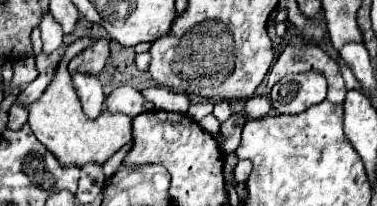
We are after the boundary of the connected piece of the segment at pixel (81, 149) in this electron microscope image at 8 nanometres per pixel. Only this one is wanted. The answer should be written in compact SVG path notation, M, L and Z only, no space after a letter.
M82 38L82 40L76 40L74 44L70 44L66 48L66 54L64 54L64 58L62 58L52 82L44 90L44 94L36 102L26 106L26 110L28 110L28 126L32 128L34 136L64 166L68 166L68 164L84 166L86 162L104 164L116 150L120 150L124 144L129 143L132 139L132 118L126 116L126 114L102 112L102 116L96 118L96 120L88 120L86 114L82 114L82 106L80 106L78 96L74 92L70 72L66 70L66 62L70 62L84 48L90 48L90 44L92 42L88 38Z

